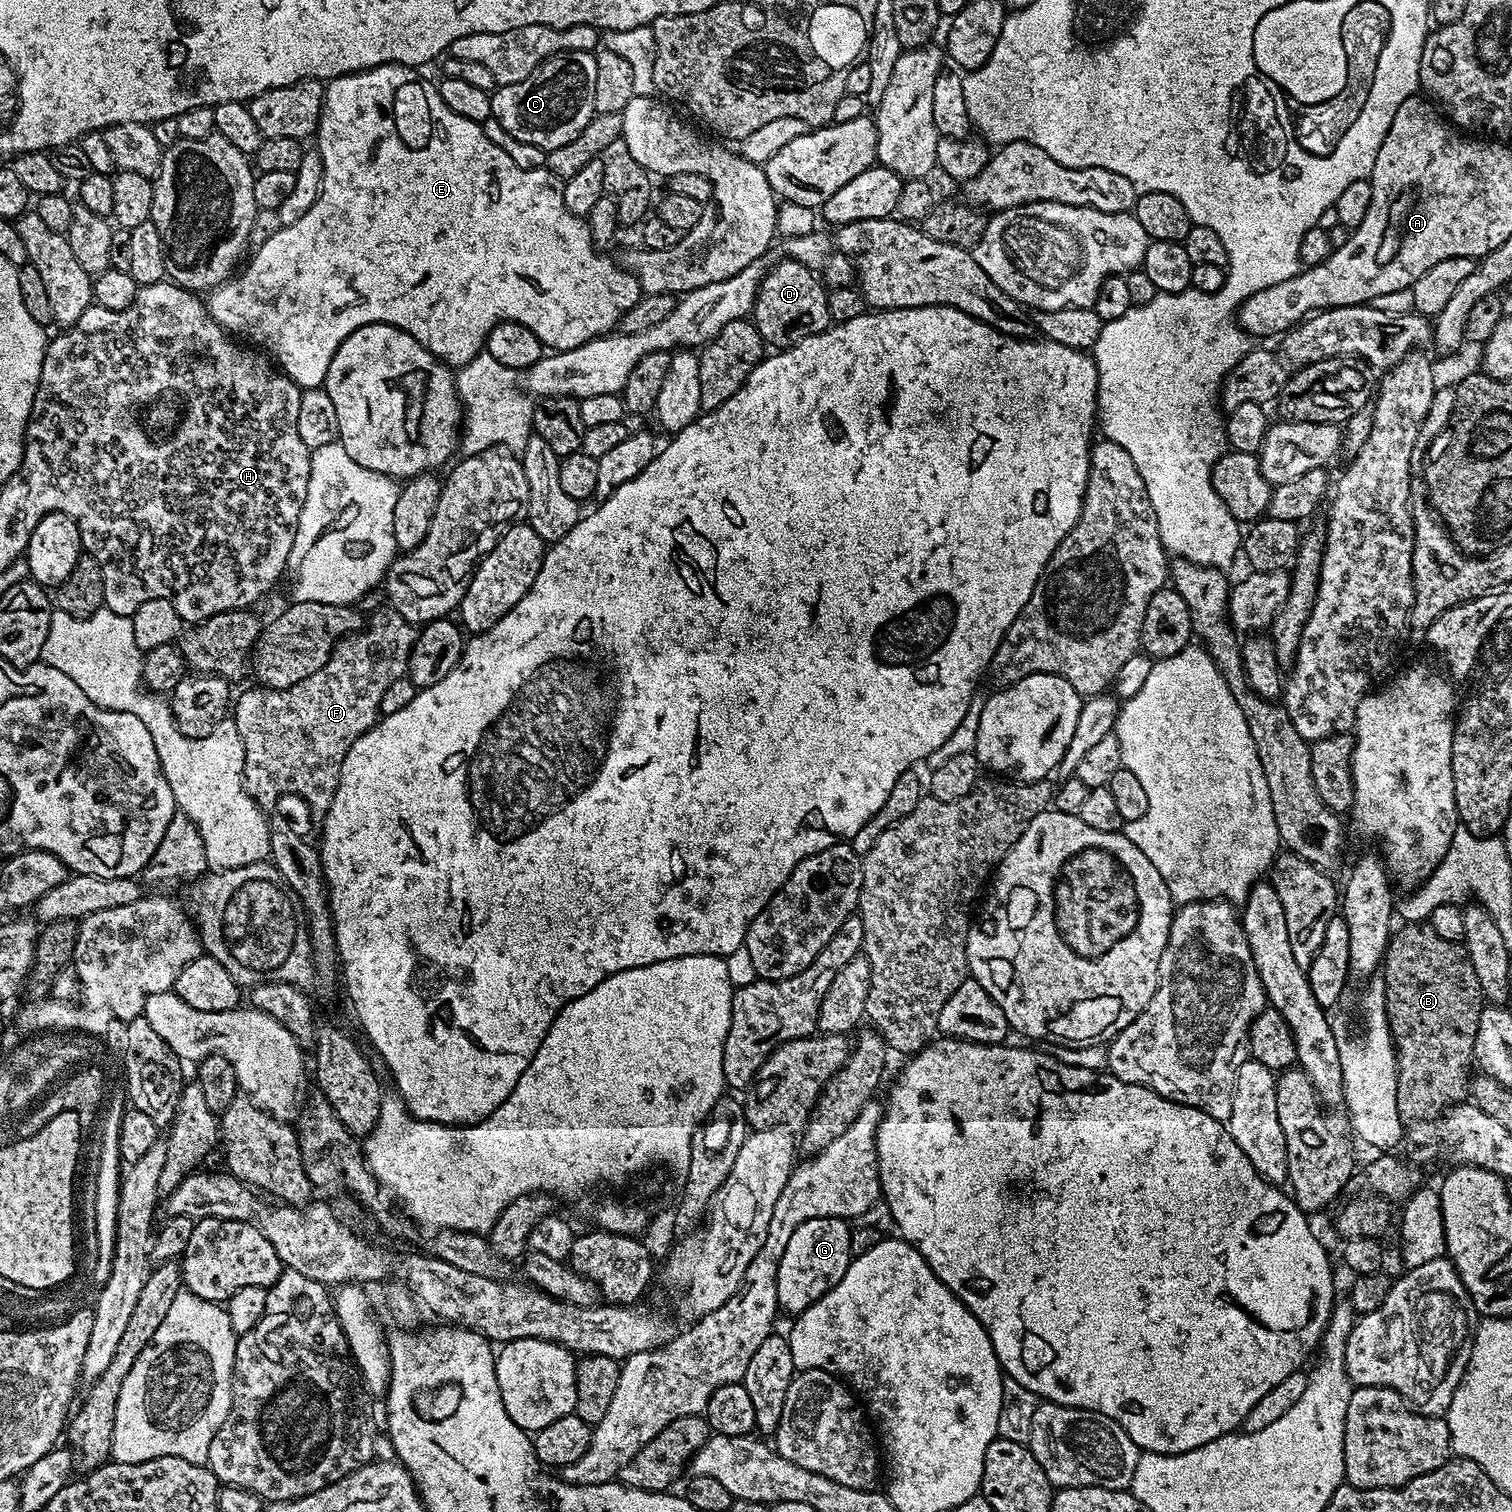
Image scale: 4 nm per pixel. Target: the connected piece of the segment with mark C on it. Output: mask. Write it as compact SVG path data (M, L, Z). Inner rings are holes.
M562 52L552 56L540 65L539 70L530 74L522 82L501 84L492 92L492 119L502 122L502 127L510 130L514 138L522 142L530 142L530 146L538 146L551 150L558 146L566 146L570 138L578 138L590 122L597 110L594 106L594 82L598 79L598 66L592 52Z

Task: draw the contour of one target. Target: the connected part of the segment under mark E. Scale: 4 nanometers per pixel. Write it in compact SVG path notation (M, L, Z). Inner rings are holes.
M381 66L379 68L369 68L364 73L354 72L350 76L340 76L336 80L327 81L324 89L324 112L320 115L320 126L316 129L316 135L314 137L314 143L317 144L315 144L315 147L319 151L320 157L322 158L322 166L324 167L320 197L314 202L314 206L310 206L310 210L306 210L306 214L302 214L302 218L298 218L298 222L281 226L278 234L274 238L270 238L261 248L255 249L255 251L251 253L252 261L250 261L250 256L250 259L247 261L247 264L249 263L248 269L246 269L244 273L241 271L239 274L233 275L232 279L226 281L226 283L220 285L218 288L211 289L211 291L207 293L206 303L208 313L224 327L225 332L235 334L237 337L249 336L249 338L253 340L253 342L251 341L253 345L261 344L261 346L256 346L259 346L261 349L269 348L269 350L264 350L271 353L275 363L279 365L284 375L292 379L301 390L318 388L323 385L324 379L326 378L326 370L330 366L332 356L338 350L338 346L350 333L361 328L363 324L393 324L396 328L400 328L406 334L413 336L423 348L430 350L430 354L436 357L441 364L446 364L453 370L459 370L464 364L471 362L471 360L482 351L485 345L487 345L490 330L494 330L494 326L498 326L503 320L518 322L522 326L534 330L534 334L538 334L538 338L544 343L545 349L565 352L571 348L582 346L587 340L594 340L598 336L611 333L613 329L619 325L624 313L638 303L642 297L640 283L637 282L635 275L633 275L627 267L621 266L621 268L619 268L610 257L604 256L608 254L593 247L591 230L588 226L587 219L582 216L572 216L570 210L566 208L564 185L553 172L549 172L547 167L523 168L522 166L518 166L514 162L514 158L510 158L504 150L501 148L493 148L492 144L484 138L483 131L478 130L477 125L468 123L468 120L461 116L454 116L451 110L444 107L437 93L435 91L428 92L427 86L420 84L419 78L412 76L412 72L413 69L408 66ZM564 264L568 264L568 344L564 344L564 340L560 340L560 336L564 336L564 312L560 312L560 292L564 292L564 288L560 288L560 280L564 280Z

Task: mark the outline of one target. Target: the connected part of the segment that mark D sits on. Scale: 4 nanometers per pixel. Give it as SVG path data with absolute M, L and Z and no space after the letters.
M797 260L781 261L781 264L773 263L764 273L764 281L756 291L756 305L750 313L765 345L776 350L793 348L814 334L827 332L833 323L828 309L829 289L824 287L821 277L817 273L815 276L809 265L799 264Z

